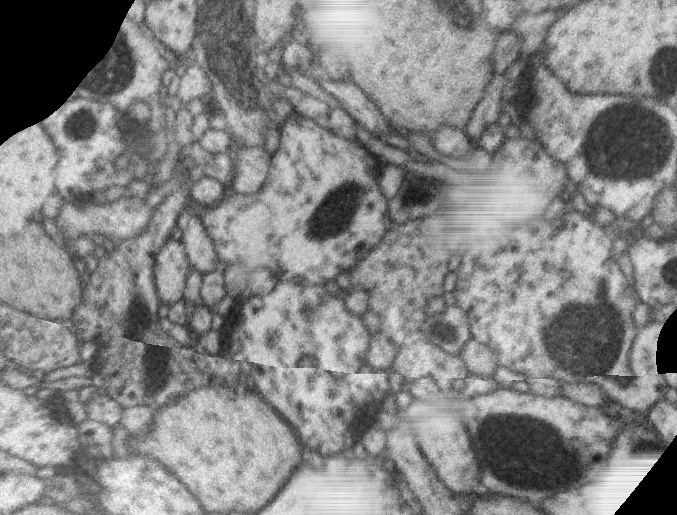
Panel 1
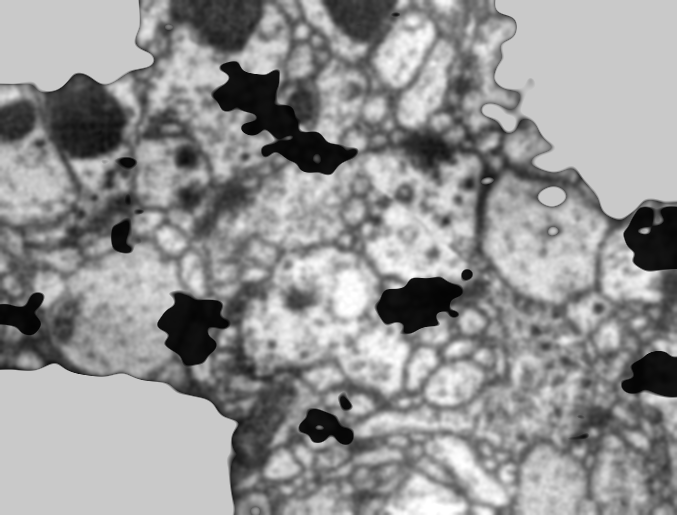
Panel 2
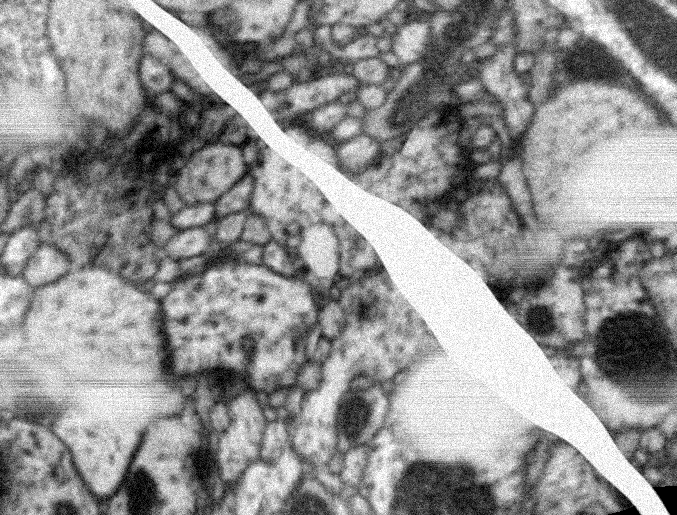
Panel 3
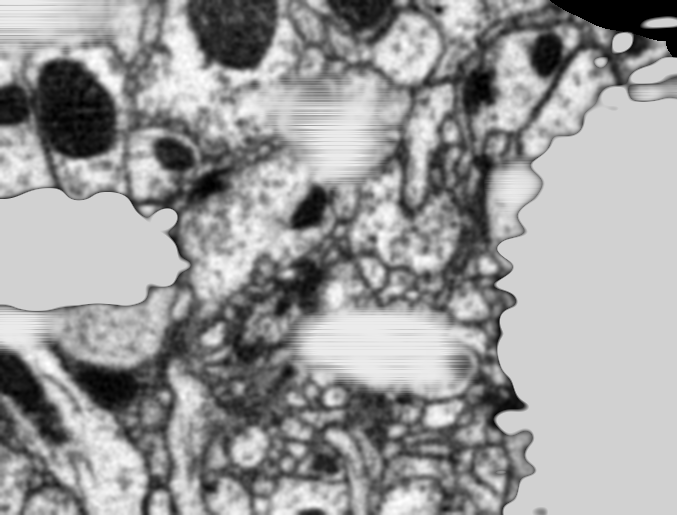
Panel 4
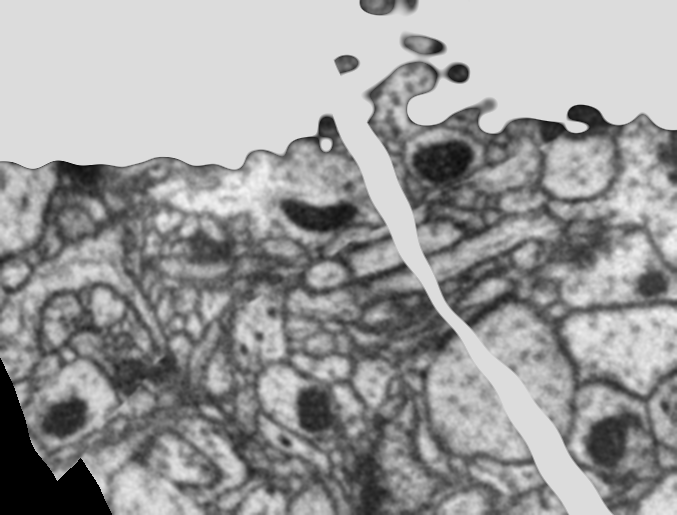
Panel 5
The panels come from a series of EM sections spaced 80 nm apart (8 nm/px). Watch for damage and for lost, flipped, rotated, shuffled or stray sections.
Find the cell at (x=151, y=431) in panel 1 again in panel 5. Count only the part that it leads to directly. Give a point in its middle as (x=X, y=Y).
(x=484, y=396)

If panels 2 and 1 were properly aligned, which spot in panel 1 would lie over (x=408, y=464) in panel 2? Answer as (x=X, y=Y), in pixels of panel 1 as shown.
(x=131, y=176)

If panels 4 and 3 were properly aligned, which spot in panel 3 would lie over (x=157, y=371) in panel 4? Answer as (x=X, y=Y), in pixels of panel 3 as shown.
(x=538, y=88)

